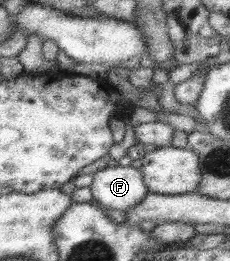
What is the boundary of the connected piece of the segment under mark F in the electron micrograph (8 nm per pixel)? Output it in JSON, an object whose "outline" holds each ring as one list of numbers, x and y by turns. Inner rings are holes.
{"outline":[[118,164,95,171,89,189,92,198,101,205,119,211,133,207,149,192,139,168]]}

